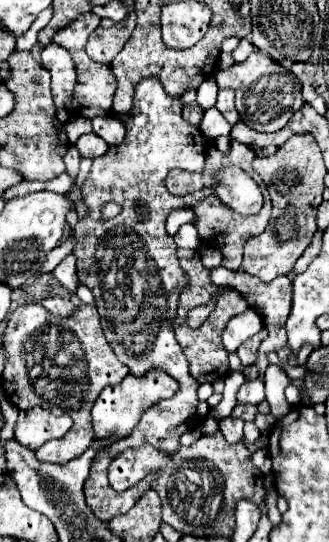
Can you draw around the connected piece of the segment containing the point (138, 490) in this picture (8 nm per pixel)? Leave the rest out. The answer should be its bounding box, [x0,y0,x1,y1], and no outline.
[84,461,156,523]

